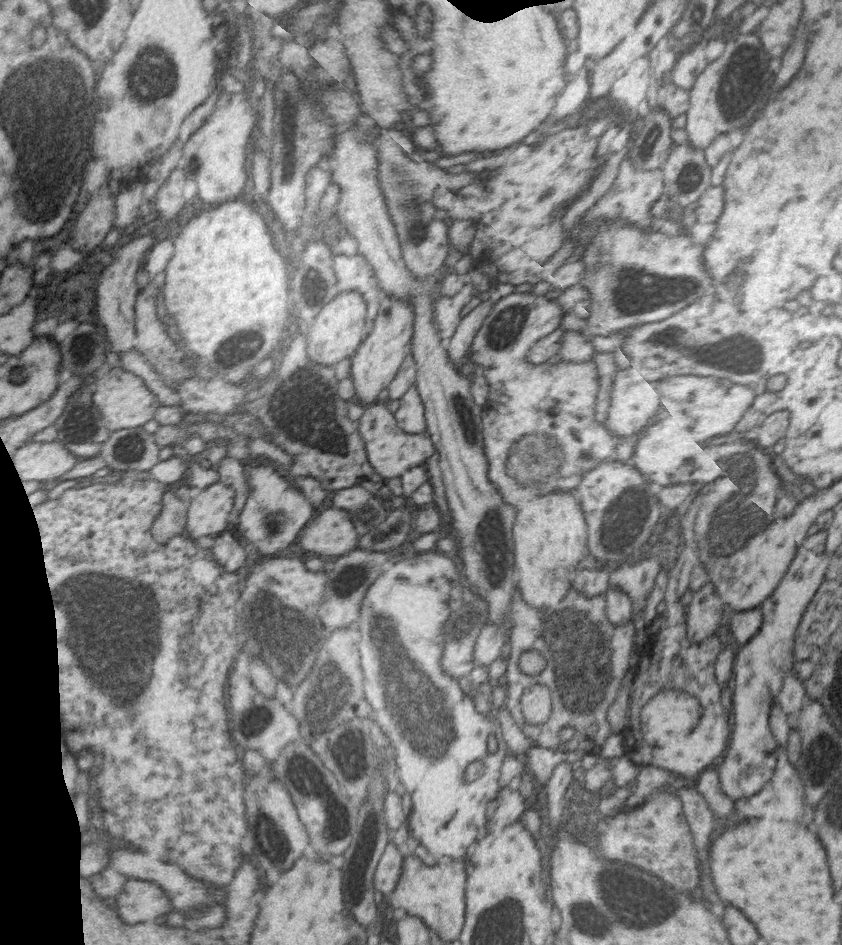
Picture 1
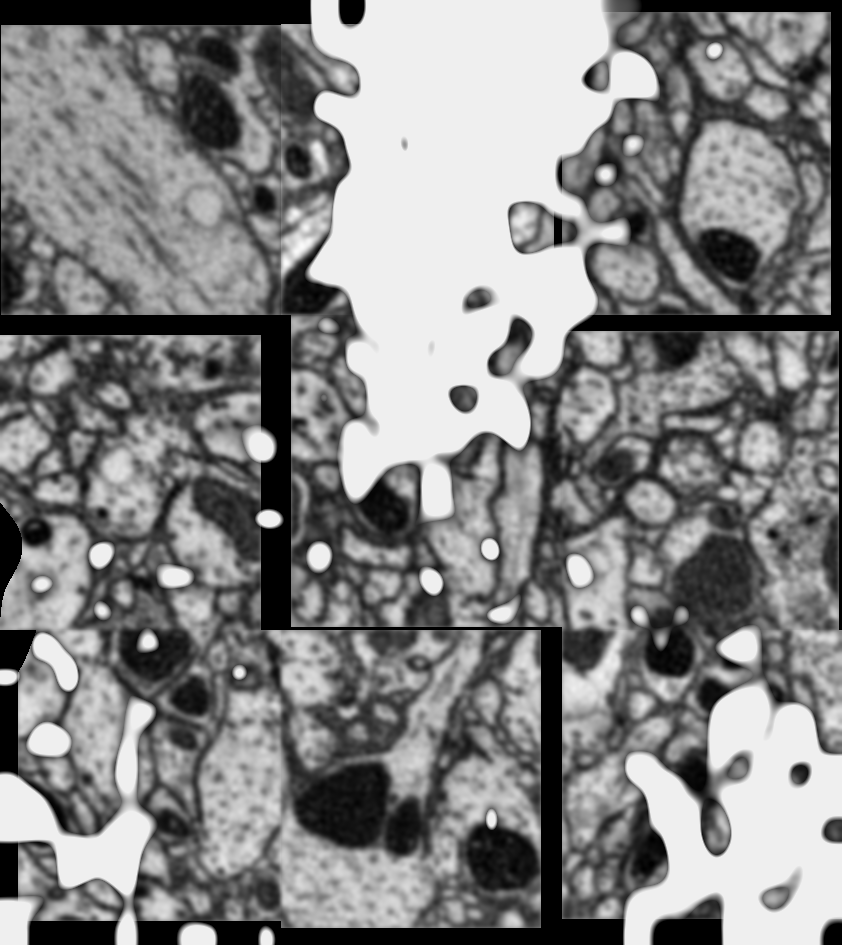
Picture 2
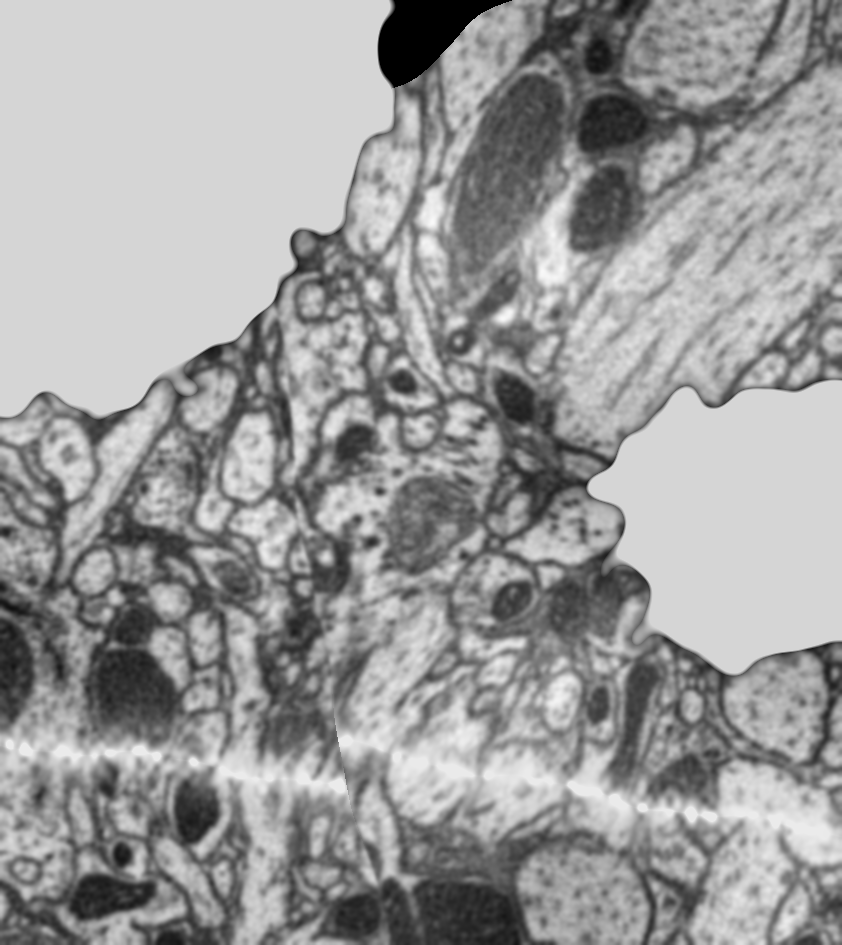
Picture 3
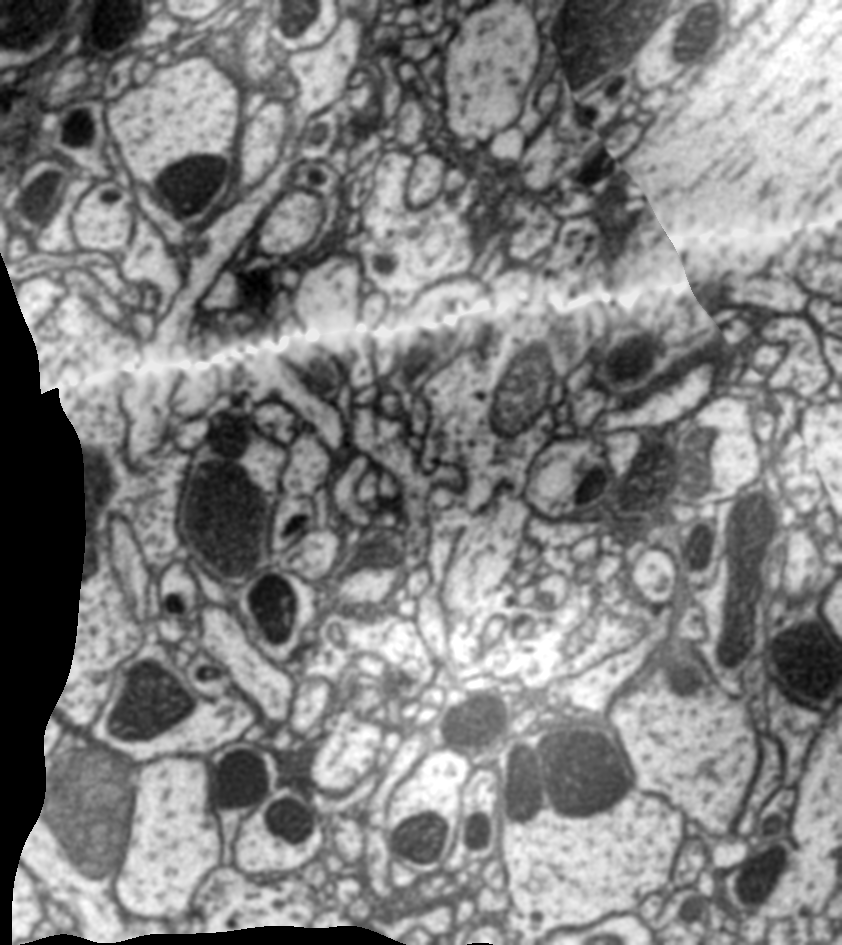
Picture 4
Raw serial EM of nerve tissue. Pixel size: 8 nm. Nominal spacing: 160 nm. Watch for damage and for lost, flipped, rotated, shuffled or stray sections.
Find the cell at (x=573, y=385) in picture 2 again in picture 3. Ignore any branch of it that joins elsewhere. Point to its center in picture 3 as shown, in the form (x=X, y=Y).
(x=269, y=528)

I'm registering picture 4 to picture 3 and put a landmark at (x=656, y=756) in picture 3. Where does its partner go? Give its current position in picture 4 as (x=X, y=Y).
(x=781, y=603)

